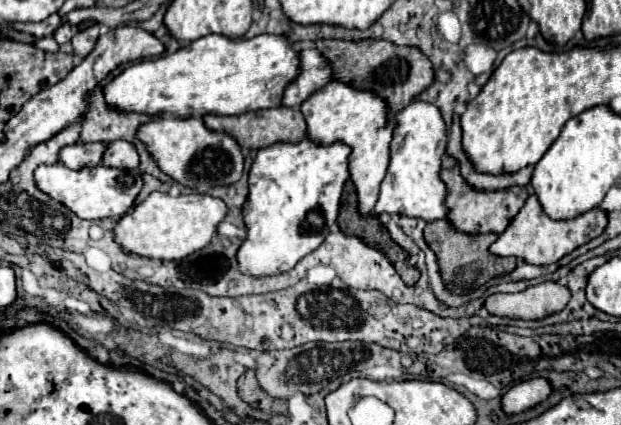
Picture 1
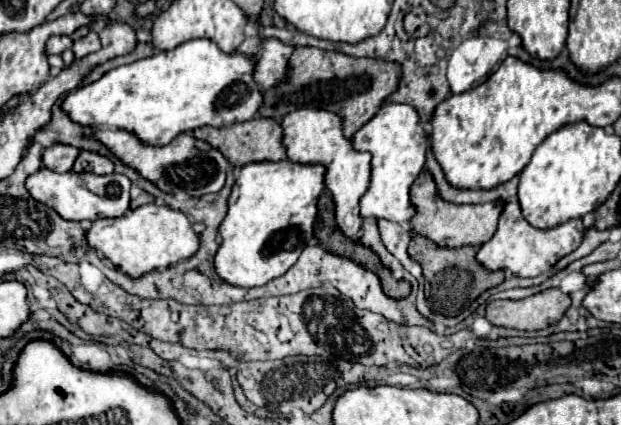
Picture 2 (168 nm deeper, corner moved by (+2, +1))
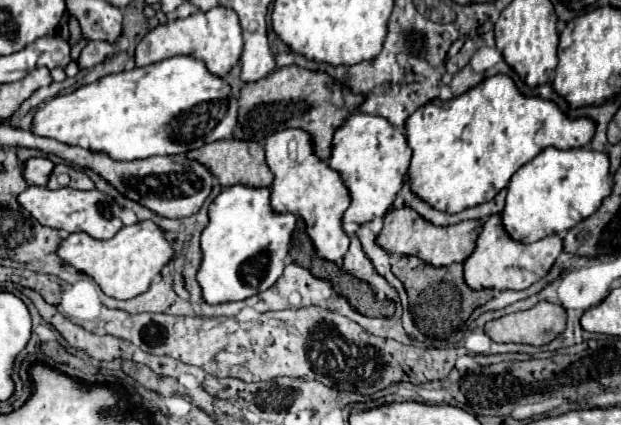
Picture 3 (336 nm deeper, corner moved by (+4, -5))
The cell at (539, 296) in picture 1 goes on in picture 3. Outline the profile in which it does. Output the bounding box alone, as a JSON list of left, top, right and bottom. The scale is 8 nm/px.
[486,301,566,345]

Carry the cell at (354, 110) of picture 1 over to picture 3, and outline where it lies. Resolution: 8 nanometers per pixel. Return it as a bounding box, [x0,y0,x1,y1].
[266,129,350,263]

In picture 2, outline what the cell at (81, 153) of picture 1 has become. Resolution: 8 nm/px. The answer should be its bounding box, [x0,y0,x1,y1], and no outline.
[42,145,78,173]

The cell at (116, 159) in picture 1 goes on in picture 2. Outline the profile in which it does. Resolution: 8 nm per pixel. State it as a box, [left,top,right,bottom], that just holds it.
[72,151,114,175]

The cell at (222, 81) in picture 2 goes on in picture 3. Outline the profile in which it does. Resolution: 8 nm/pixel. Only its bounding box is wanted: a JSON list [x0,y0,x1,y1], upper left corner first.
[30,55,238,161]

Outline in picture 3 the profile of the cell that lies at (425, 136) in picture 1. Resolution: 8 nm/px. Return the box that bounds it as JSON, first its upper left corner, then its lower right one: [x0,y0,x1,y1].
[330,113,412,225]

